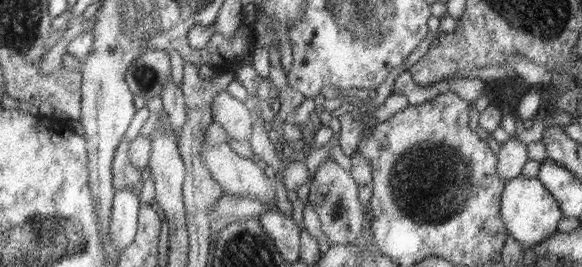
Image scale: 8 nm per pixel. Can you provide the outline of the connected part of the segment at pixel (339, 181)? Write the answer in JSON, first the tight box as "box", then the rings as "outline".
{"box":[309,158,369,245],"outline":[[[328,158],[320,163],[313,180],[309,180],[309,202],[318,213],[321,229],[329,238],[331,245],[349,244],[356,240],[362,230],[368,227],[369,213],[358,196],[358,185],[346,167],[340,166],[334,159]]]}

